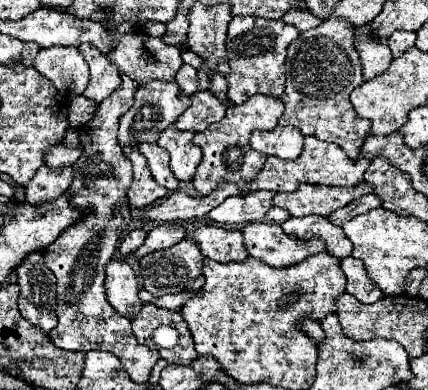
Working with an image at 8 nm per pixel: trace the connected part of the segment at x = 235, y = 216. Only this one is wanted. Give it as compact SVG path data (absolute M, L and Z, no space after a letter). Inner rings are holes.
M256 191L240 197L228 197L222 205L212 209L208 217L216 223L250 223L250 221L264 221L264 215L272 207L274 191Z

